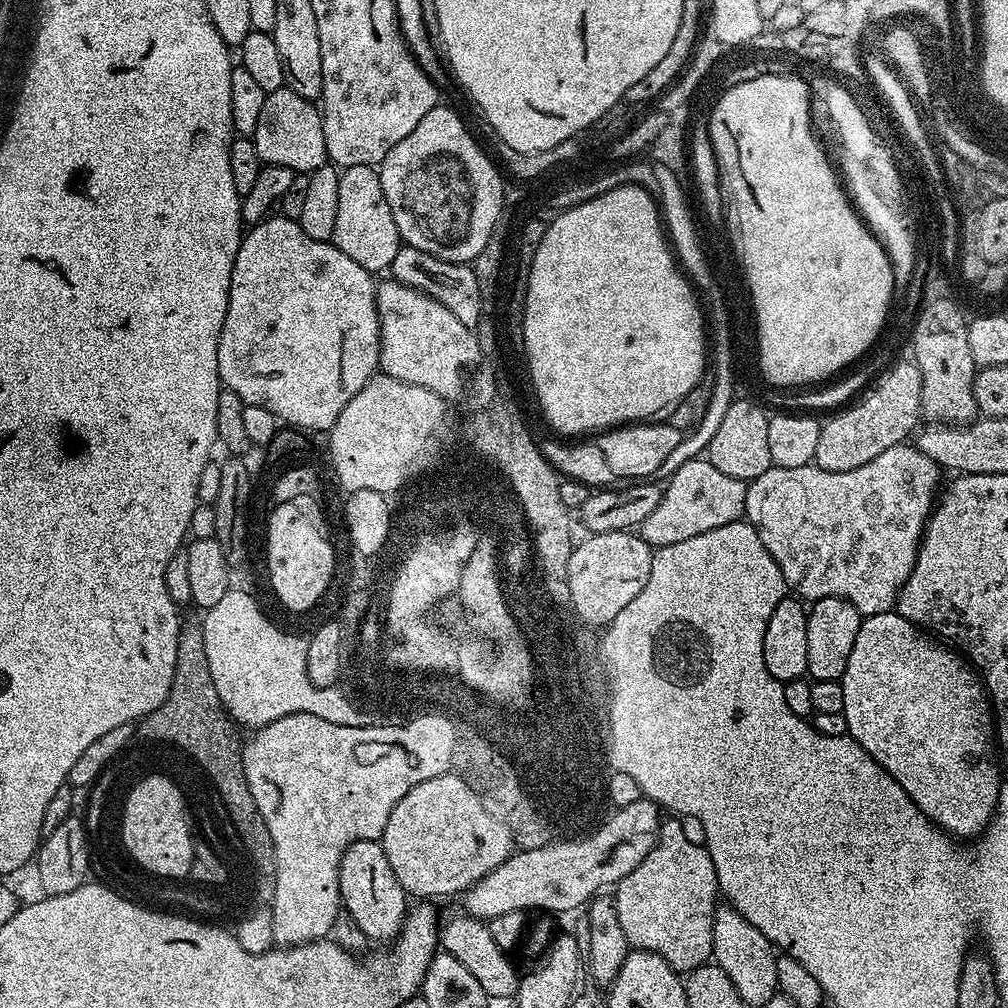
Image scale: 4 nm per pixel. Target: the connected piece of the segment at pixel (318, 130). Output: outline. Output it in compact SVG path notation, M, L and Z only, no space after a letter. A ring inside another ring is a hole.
M287 86L267 93L257 128L250 139L264 164L286 166L294 173L307 174L329 163L321 109L313 101L302 98L302 94L294 94Z

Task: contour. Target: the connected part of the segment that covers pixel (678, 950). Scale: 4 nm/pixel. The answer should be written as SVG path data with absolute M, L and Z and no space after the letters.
M668 819L661 823L660 835L650 854L646 854L639 866L615 885L614 899L618 923L626 934L629 949L658 954L675 972L687 974L712 960L714 914L718 907L716 896L721 895L721 890L707 848L694 846L694 842L686 839L679 819Z

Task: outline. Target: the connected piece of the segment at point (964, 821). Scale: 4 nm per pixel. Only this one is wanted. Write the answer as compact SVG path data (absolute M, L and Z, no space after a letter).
M894 610L861 619L850 662L839 678L847 735L888 771L933 824L939 824L953 838L976 838L991 824L1002 787L996 765L994 709L977 669L963 655L935 642L940 643Z

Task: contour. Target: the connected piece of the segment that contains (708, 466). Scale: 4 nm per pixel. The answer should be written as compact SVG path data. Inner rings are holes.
M707 458L690 460L666 480L658 506L640 524L638 535L653 549L658 549L686 542L686 538L706 534L706 530L718 530L718 526L726 526L744 516L747 489L745 481L722 474Z

